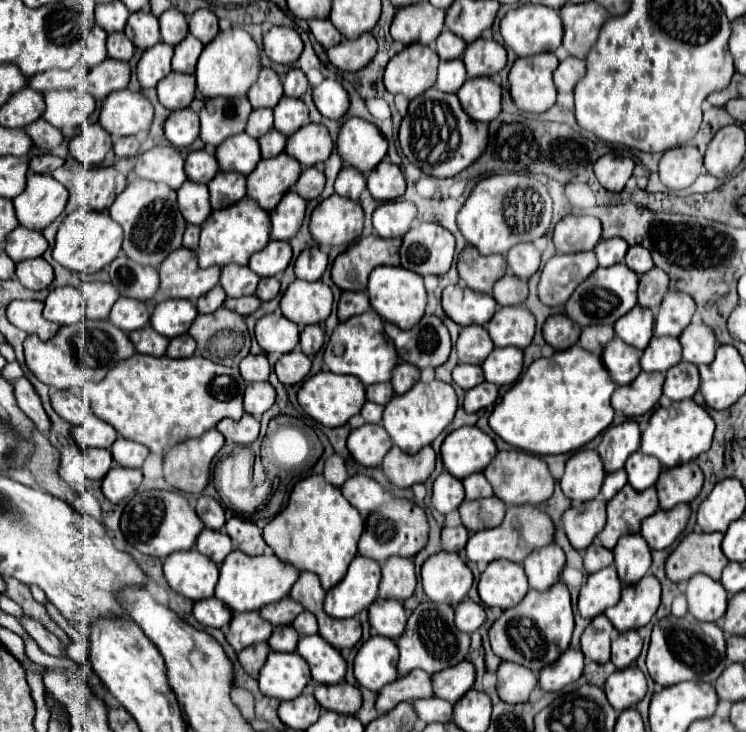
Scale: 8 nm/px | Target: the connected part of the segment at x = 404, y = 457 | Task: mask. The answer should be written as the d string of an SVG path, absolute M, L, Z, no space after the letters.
M391 447L383 459L383 471L387 479L397 487L411 487L415 483L425 483L435 469L435 451L423 447L415 455L403 453L399 447Z

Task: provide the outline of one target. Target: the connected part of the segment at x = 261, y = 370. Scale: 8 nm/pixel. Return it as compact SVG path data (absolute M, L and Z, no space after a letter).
M247 355L241 363L241 375L247 383L253 381L267 381L269 377L269 361L265 355Z

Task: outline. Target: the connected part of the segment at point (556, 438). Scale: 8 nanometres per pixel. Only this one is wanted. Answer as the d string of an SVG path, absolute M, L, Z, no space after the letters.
M573 345L551 359L535 359L489 415L491 429L509 445L533 455L561 455L581 449L613 421L611 395L617 389L603 361Z

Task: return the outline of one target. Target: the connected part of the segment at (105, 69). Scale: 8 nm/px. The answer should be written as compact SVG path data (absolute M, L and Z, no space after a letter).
M105 59L103 63L95 65L87 73L89 81L89 93L97 99L103 101L109 93L125 89L129 83L129 63L127 61L115 61L115 59Z

